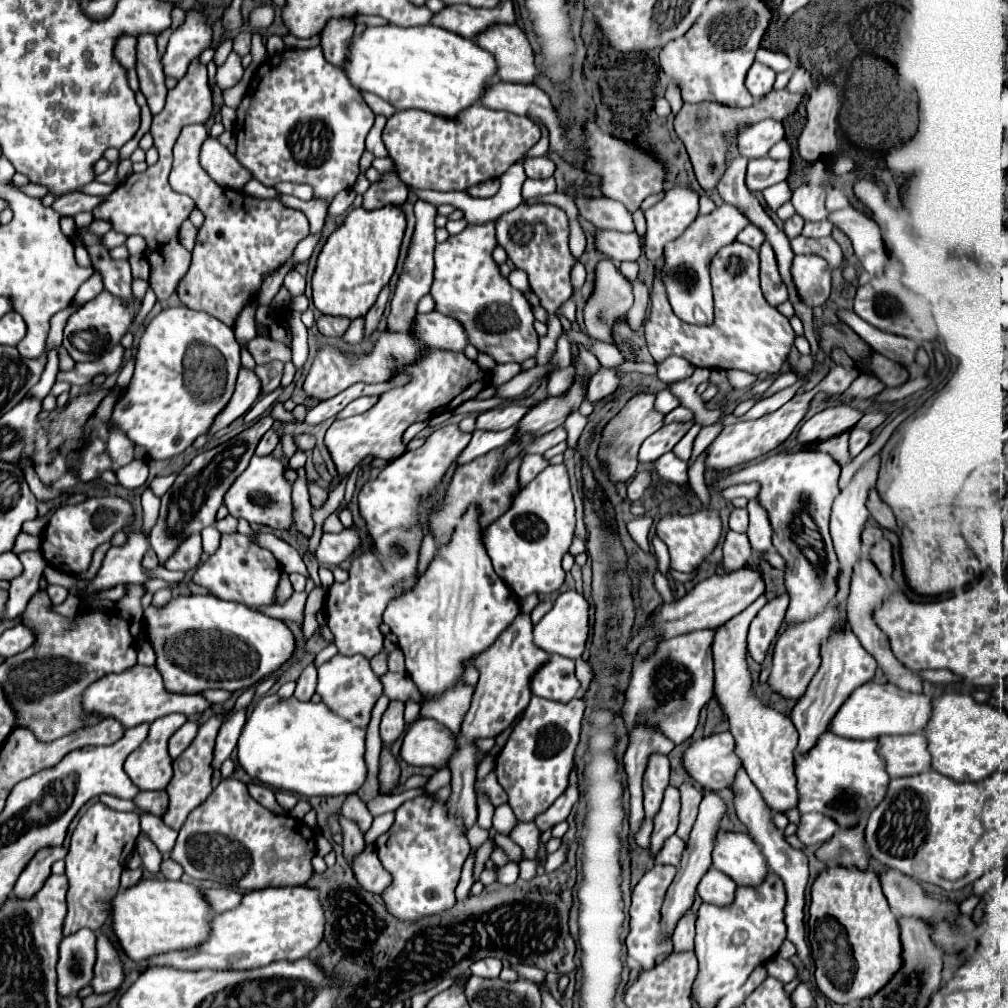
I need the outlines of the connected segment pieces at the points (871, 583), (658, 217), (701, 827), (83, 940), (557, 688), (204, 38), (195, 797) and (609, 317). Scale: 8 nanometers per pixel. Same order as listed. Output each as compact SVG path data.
M864 552L862 558L856 562L856 568L852 572L852 580L850 580L850 592L848 592L848 600L846 600L846 610L848 610L848 622L852 632L858 636L860 644L864 646L864 650L868 650L868 654L874 656L874 660L878 662L878 668L884 672L888 684L896 684L898 688L906 688L906 692L922 692L922 678L904 668L892 654L890 644L888 644L888 636L874 624L872 620L872 610L876 610L876 606L880 604L880 600L884 600L890 594L888 584L884 580L884 576L878 572L878 568L874 566L874 562L870 560L870 556Z
M672 188L664 200L646 210L646 258L656 262L664 254L664 246L676 240L698 216L698 194L688 188Z
M706 792L706 794L704 794L702 804L700 804L698 818L696 818L694 828L692 828L692 836L688 838L688 848L684 850L684 856L682 856L682 866L678 868L676 878L672 880L672 884L670 884L668 892L666 892L666 900L664 900L664 904L662 904L664 932L668 932L668 936L674 934L674 928L676 928L676 924L680 922L680 918L684 918L686 912L694 906L696 886L698 886L698 882L700 882L700 876L704 876L706 870L710 868L712 848L714 848L714 834L718 832L720 818L722 818L724 810L726 810L726 806L724 806L724 800L722 800L722 798L718 798L714 792Z
M80 930L60 942L58 960L58 994L76 996L78 990L90 984L96 962L96 934Z
M550 656L550 662L544 664L532 678L532 692L540 698L546 700L556 700L556 702L568 702L576 698L580 682L574 674L574 662L560 658L560 656Z
M190 12L186 14L186 22L172 34L166 54L162 56L166 76L174 76L180 80L192 58L200 56L206 48L210 48L212 30L206 24L204 14Z
M222 710L218 712L216 716L210 716L206 722L202 722L198 726L198 734L196 738L190 742L190 746L174 760L174 776L166 788L168 792L168 798L170 798L170 804L168 804L168 810L166 814L162 816L164 824L172 830L180 830L182 824L186 822L186 816L196 808L200 806L212 792L212 758L214 758L214 740L216 740L216 734L224 722L224 716L228 714L228 710Z
M602 260L596 268L596 288L584 306L584 324L588 336L610 342L614 320L632 308L632 284L614 268L612 262Z

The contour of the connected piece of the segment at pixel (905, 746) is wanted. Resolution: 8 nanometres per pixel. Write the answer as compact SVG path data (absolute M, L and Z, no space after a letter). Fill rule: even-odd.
M922 734L904 736L880 736L880 756L890 778L914 776L930 768L926 738Z

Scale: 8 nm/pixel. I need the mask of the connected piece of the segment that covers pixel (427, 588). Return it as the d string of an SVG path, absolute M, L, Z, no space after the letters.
M472 506L462 516L452 542L440 548L418 584L392 598L384 610L384 622L398 638L410 678L422 688L422 694L434 696L422 704L422 716L430 716L458 734L472 698L472 686L458 684L464 672L462 662L494 644L518 614L520 598L494 572L480 540L478 510Z

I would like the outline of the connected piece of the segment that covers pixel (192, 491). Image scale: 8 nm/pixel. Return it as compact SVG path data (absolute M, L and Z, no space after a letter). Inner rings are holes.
M270 416L260 418L254 426L246 428L244 432L230 438L228 442L200 452L176 476L176 482L162 496L160 516L158 516L158 522L156 522L156 526L154 526L152 534L150 534L150 546L158 554L160 564L166 562L172 556L172 552L180 546L182 540L186 540L190 534L202 532L206 526L212 526L216 522L216 512L222 506L224 494L234 484L234 480L248 468L250 458L254 456L256 444L272 428L272 424L274 424L274 420Z

